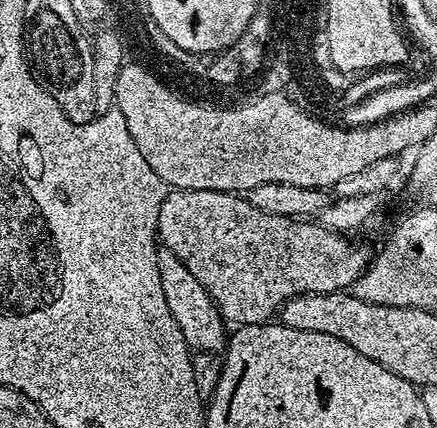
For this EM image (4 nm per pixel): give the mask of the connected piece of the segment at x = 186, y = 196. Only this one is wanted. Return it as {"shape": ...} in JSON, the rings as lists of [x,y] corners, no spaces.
{"shape":[[[175,189],[169,190],[167,197],[162,201],[162,209],[160,210],[160,225],[158,228],[158,239],[163,246],[170,249],[170,253],[174,253],[174,257],[178,257],[178,261],[182,261],[182,265],[186,265],[186,269],[190,269],[190,273],[194,273],[194,277],[198,277],[198,281],[206,289],[206,293],[210,293],[210,297],[216,303],[216,308],[220,310],[221,315],[224,316],[225,320],[232,325],[247,325],[250,323],[266,323],[269,322],[279,312],[280,308],[284,306],[286,301],[290,301],[295,295],[313,295],[314,293],[334,293],[335,291],[348,291],[353,285],[357,284],[360,280],[361,275],[368,270],[370,266],[370,260],[373,258],[374,251],[371,251],[368,247],[363,247],[360,243],[351,243],[347,234],[331,231],[325,227],[320,226],[319,222],[309,221],[306,219],[291,219],[290,217],[278,217],[274,213],[266,213],[262,209],[258,209],[246,198],[243,194],[233,193],[230,191],[211,191],[210,189],[194,189],[193,191],[177,191]]]}

